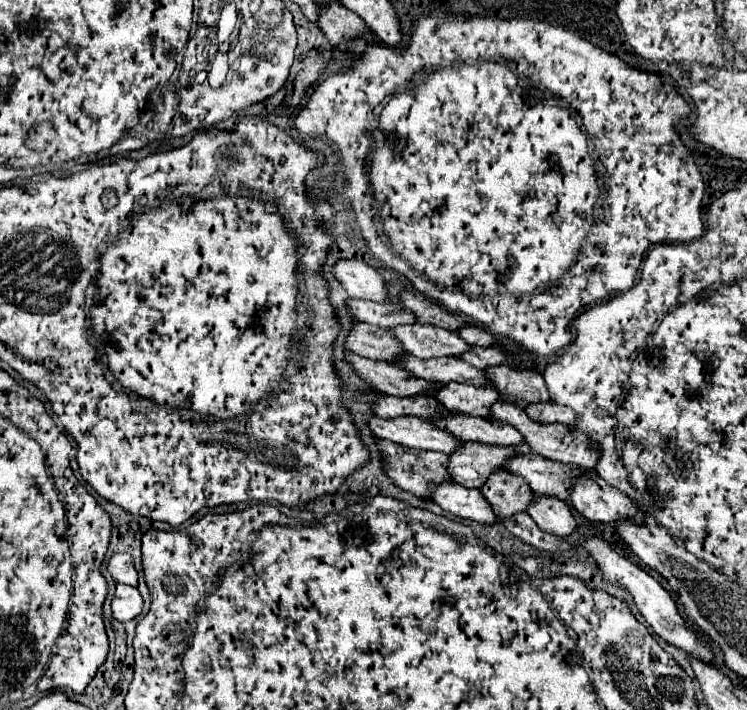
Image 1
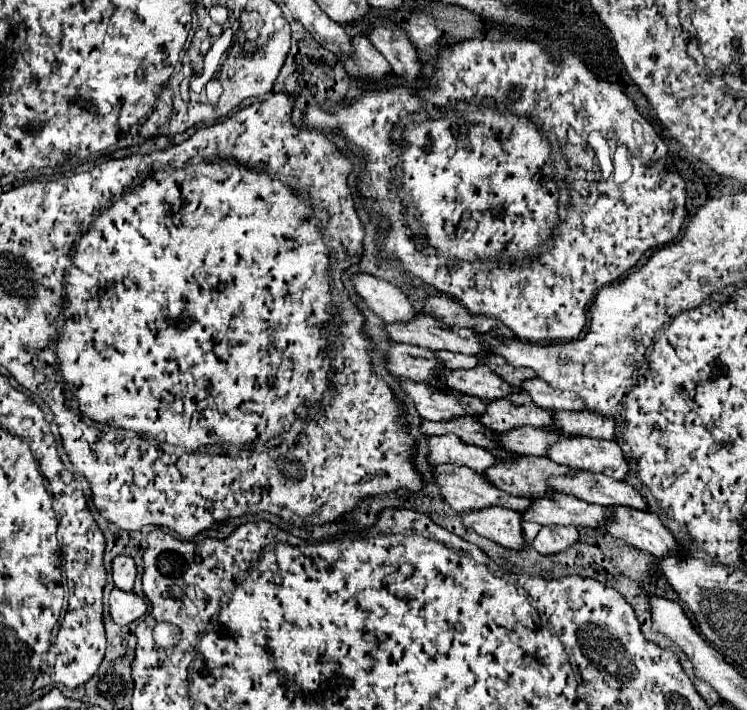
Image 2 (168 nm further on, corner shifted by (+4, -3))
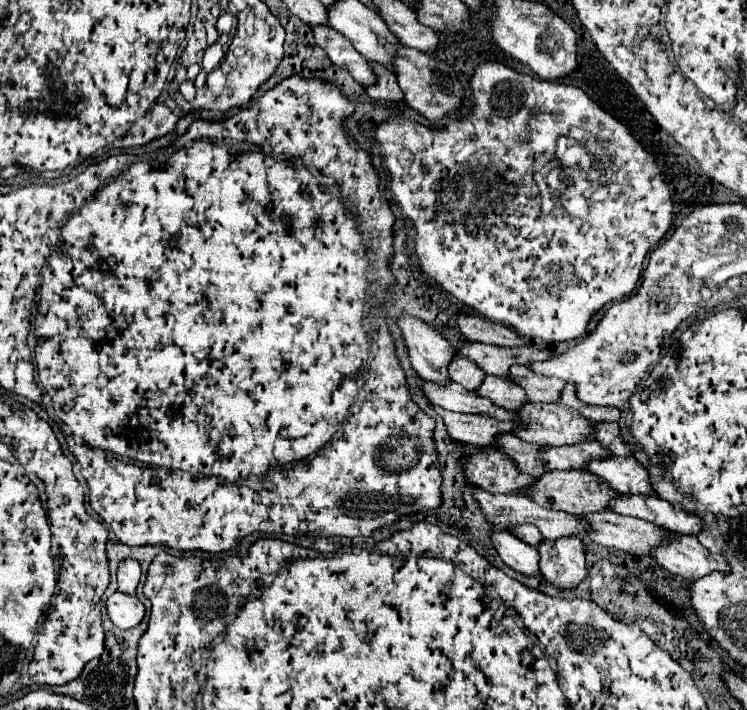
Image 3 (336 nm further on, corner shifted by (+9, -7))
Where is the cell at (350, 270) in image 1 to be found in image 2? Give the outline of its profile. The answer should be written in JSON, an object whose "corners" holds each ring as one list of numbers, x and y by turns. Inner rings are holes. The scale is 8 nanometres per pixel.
{"corners":[[355,274,351,278,355,292,365,300,369,310,381,316,385,322,409,322,415,316,415,310,407,296,393,284,375,278,371,274]]}

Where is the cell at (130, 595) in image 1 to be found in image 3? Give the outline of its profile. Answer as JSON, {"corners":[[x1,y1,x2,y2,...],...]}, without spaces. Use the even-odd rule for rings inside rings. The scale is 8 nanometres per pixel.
{"corners":[[114,592,108,598,106,606,108,606,108,616,112,624,116,624,122,630,138,626,144,618,144,604,136,596]]}

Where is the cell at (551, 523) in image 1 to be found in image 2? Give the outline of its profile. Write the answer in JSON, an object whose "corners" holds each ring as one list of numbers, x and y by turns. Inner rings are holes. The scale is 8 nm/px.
{"corners":[[541,526,537,538,533,540,533,548,539,554,555,554,577,542,579,534,573,526]]}

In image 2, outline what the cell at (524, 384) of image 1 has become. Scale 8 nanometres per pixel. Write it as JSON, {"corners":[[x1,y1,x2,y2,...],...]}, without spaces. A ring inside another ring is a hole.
{"corners":[[541,378,525,380,519,390,529,392,533,402,547,410,585,410,583,400,575,392,549,388]]}

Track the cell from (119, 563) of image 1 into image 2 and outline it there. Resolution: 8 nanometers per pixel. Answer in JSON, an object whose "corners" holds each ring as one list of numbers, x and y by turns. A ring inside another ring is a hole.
{"corners":[[131,556,113,558,113,582,119,590,133,590,135,582,135,562]]}

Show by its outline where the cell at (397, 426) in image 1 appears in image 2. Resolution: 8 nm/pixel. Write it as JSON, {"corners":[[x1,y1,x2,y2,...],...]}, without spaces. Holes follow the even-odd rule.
{"corners":[[427,436,429,442,429,462,431,464,455,464,455,466,467,466,475,472,483,472,493,464,495,456,485,450,477,448,473,444,465,444,459,440,459,436]]}

